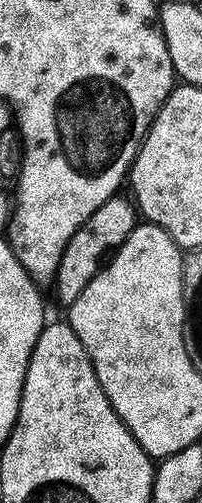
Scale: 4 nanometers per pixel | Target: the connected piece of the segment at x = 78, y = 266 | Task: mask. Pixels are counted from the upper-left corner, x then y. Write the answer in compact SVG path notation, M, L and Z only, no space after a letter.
M118 195L112 197L79 231L75 231L75 239L67 243L67 251L63 251L63 263L59 263L59 271L55 288L57 288L57 297L65 304L65 307L71 307L91 287L91 283L100 275L103 266L116 254L117 250L124 247L127 239L137 230L139 224L139 214L137 206L128 196Z

